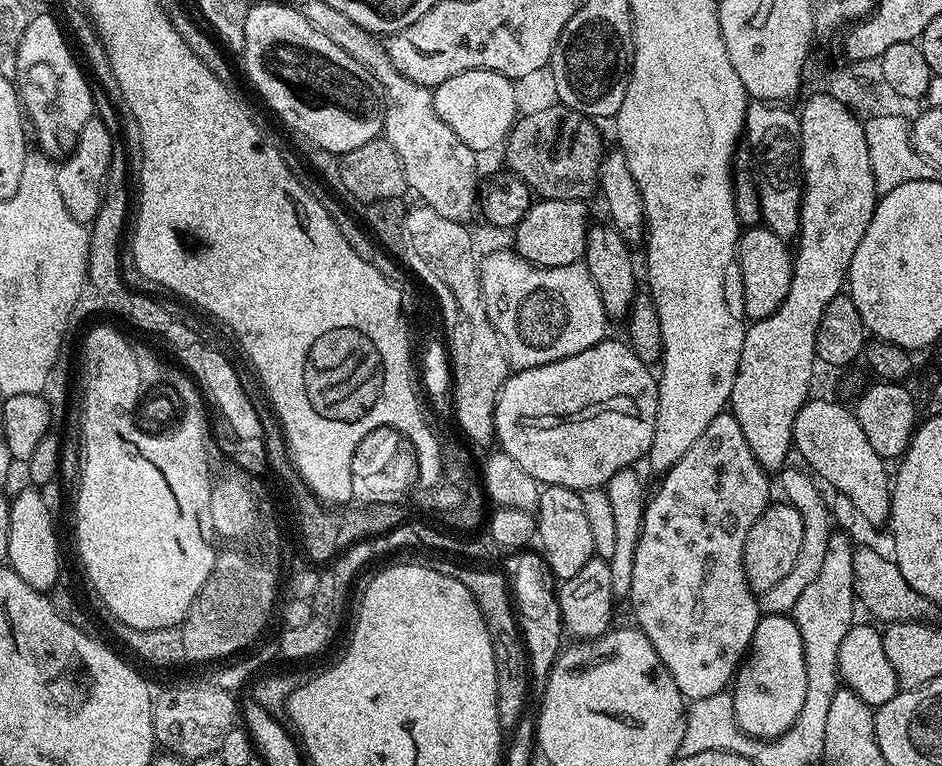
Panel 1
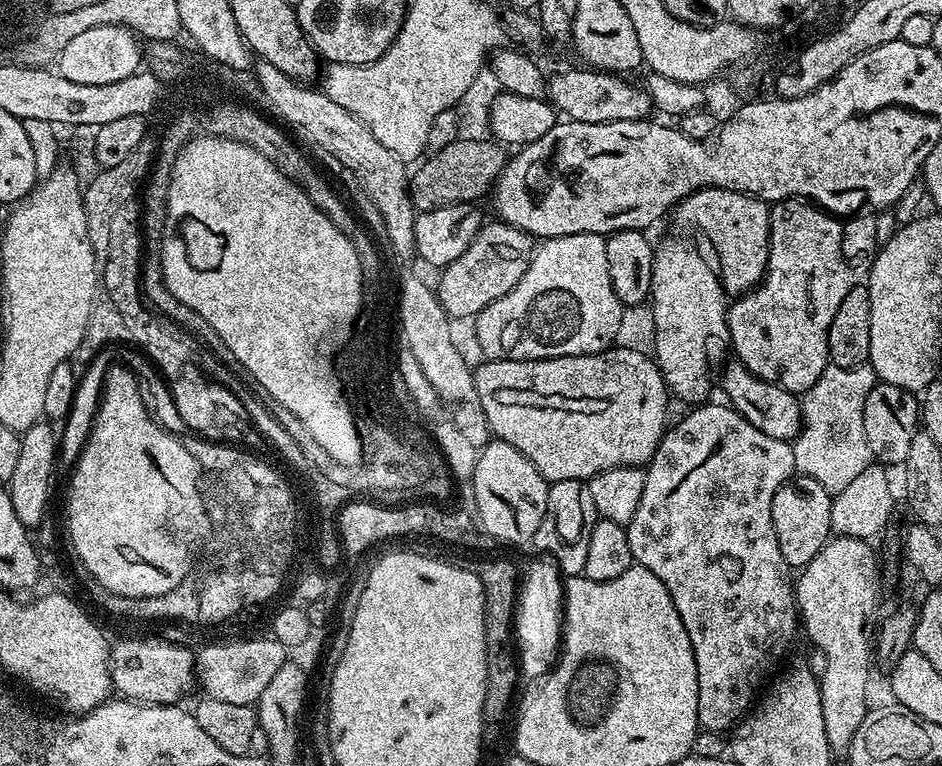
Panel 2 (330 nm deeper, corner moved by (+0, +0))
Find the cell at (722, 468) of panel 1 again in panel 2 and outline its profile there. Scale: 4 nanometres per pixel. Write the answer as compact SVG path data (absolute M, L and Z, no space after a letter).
M705 402L693 407L689 411L692 412L689 416L682 417L673 428L671 425L665 431L663 438L660 439L660 445L656 448L656 453L652 455L646 465L644 473L646 487L642 490L642 502L638 502L638 510L634 510L634 518L626 527L633 561L646 570L650 570L650 574L654 574L654 578L658 578L658 582L662 582L662 586L666 586L666 590L682 618L682 626L686 626L686 635L690 638L690 646L694 650L694 662L698 666L696 723L701 729L724 734L724 731L727 733L753 707L754 701L757 699L756 691L760 687L763 689L765 687L764 679L768 675L771 677L777 671L777 669L775 670L776 663L783 658L784 651L791 646L792 639L796 636L796 628L798 632L798 609L794 595L794 580L793 577L788 577L790 575L789 566L782 558L782 550L778 550L778 538L774 534L774 518L772 517L774 494L778 494L781 486L793 479L796 463L794 462L794 450L789 441L770 438L770 434L762 434L762 430L750 426L750 422L746 422L746 418L742 418L742 414L738 414L735 408L727 403L712 403Z

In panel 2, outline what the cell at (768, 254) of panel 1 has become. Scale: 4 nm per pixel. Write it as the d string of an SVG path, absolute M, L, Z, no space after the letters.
M700 188L698 191L693 192L691 196L685 196L683 200L679 201L678 212L681 212L686 219L692 224L697 224L698 227L704 231L704 236L706 239L712 243L712 248L716 251L716 256L720 259L720 264L718 263L718 275L720 278L720 283L723 284L725 293L729 297L739 298L744 295L745 292L753 291L763 281L764 273L768 270L768 247L770 246L770 218L768 213L770 211L769 205L765 201L760 200L757 196L747 196L745 192L735 192L733 188Z

